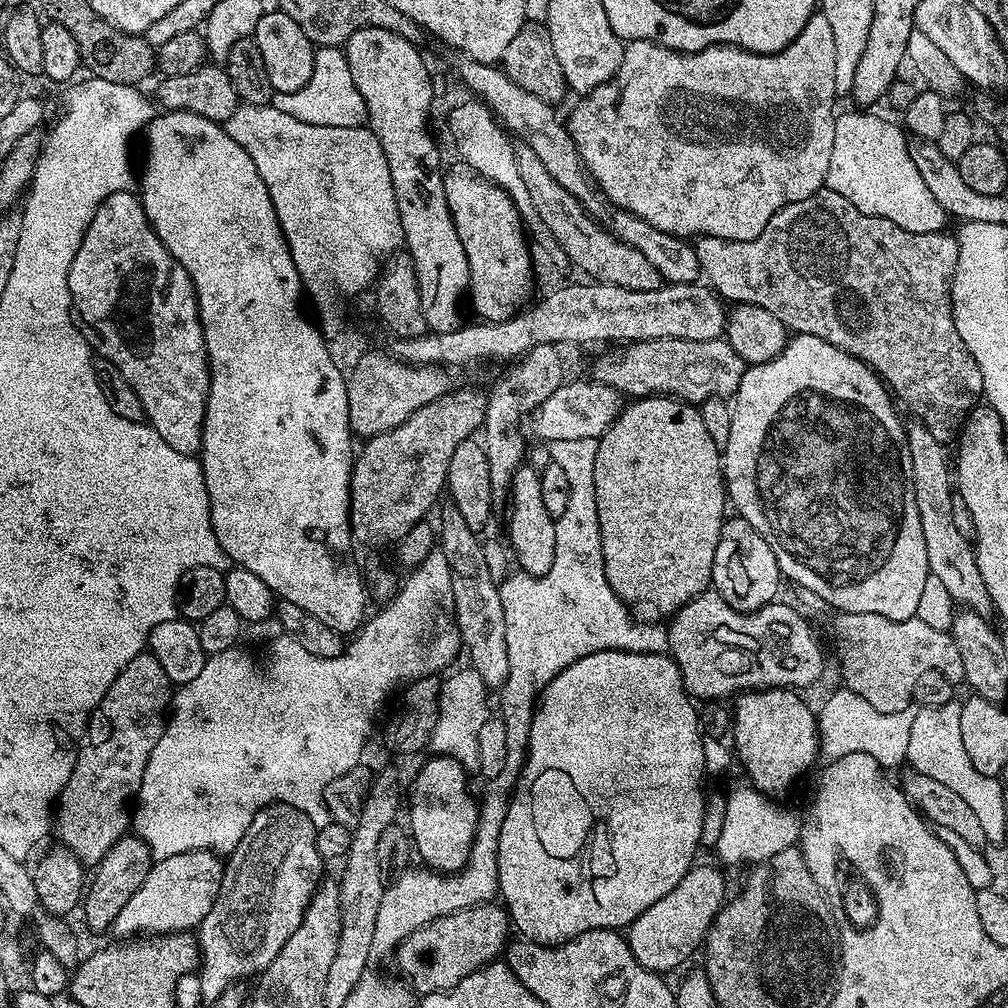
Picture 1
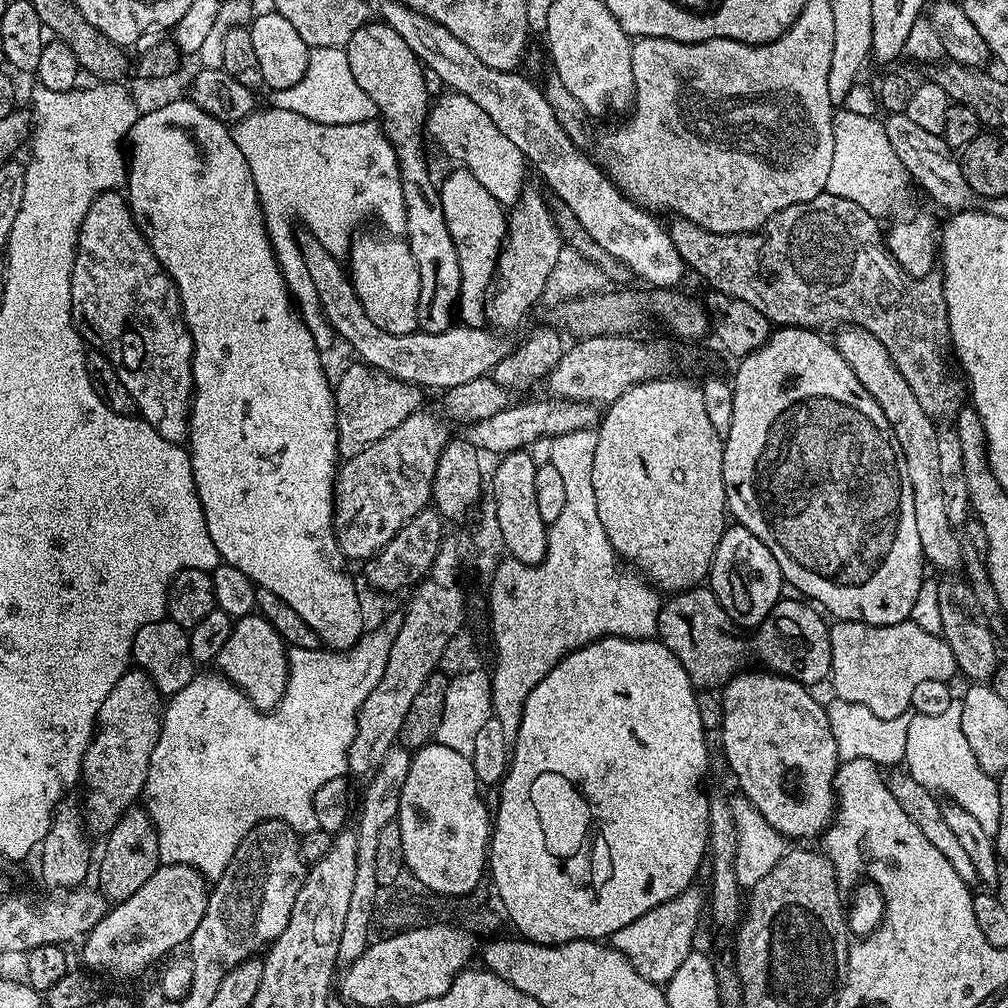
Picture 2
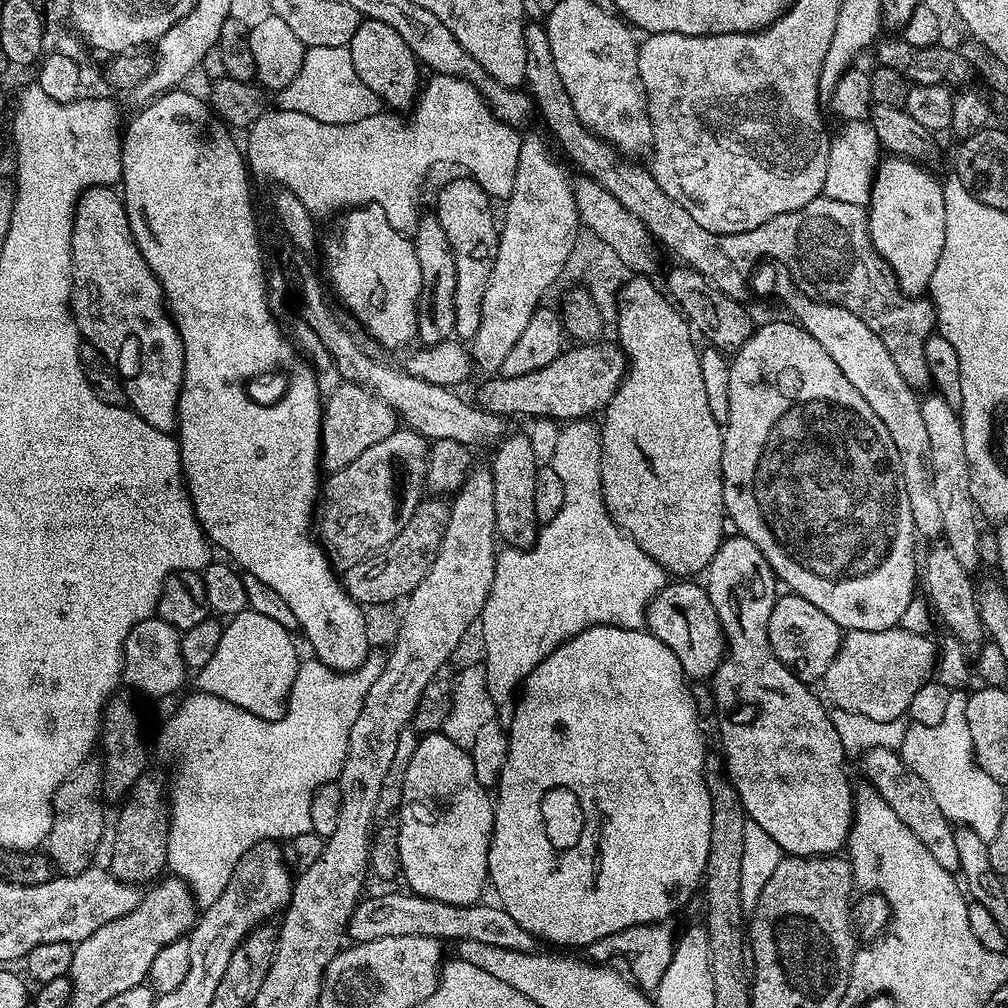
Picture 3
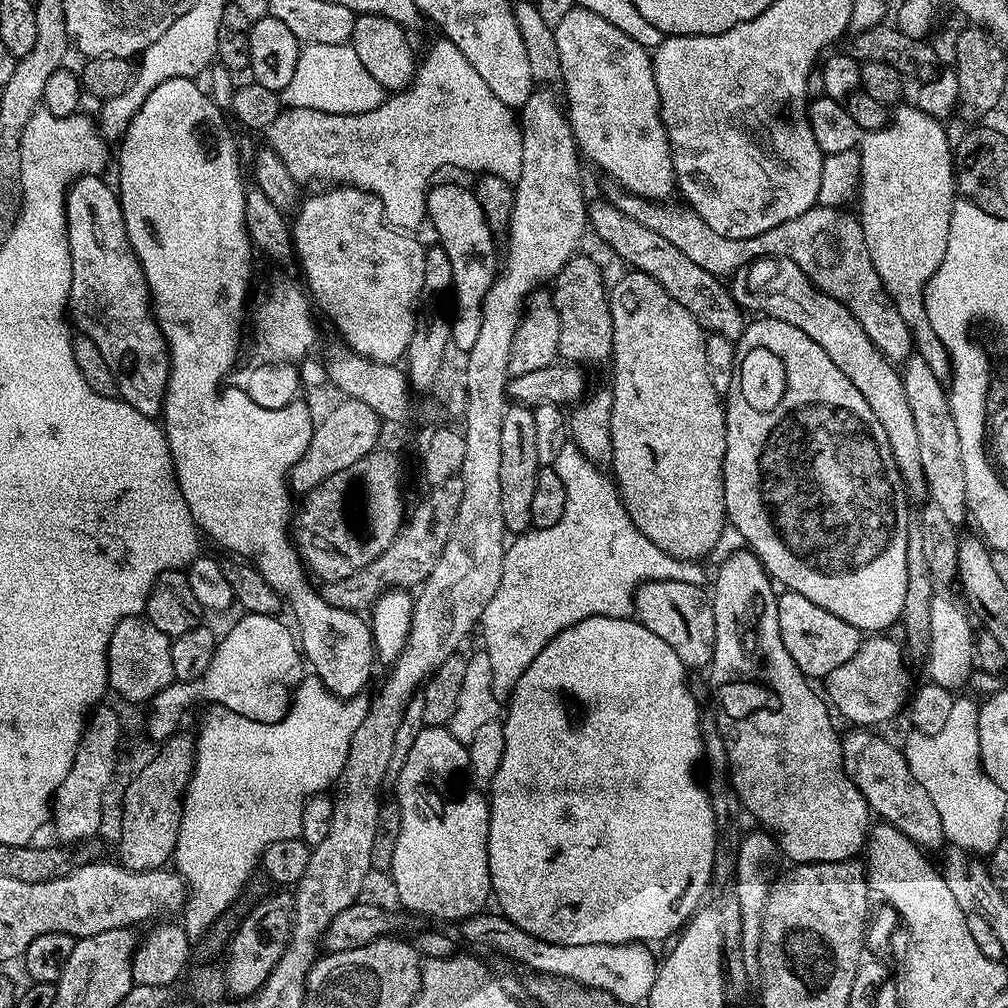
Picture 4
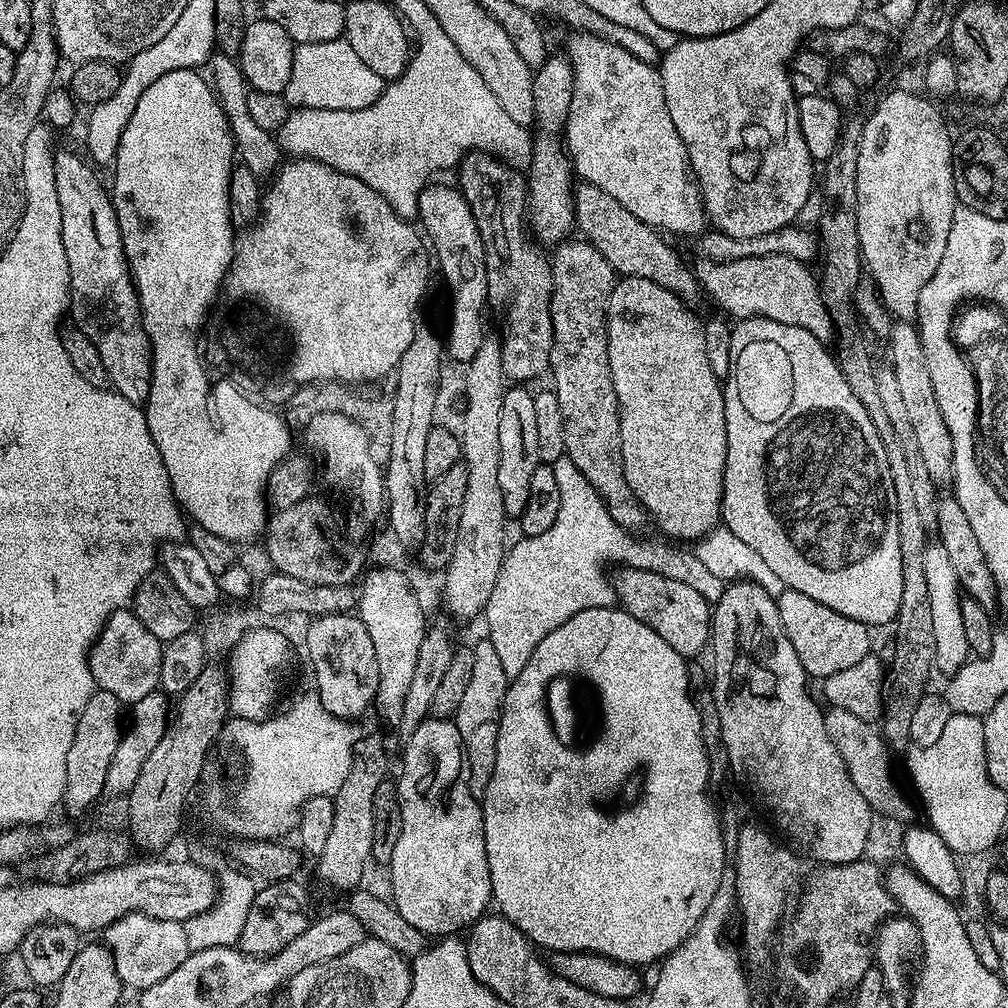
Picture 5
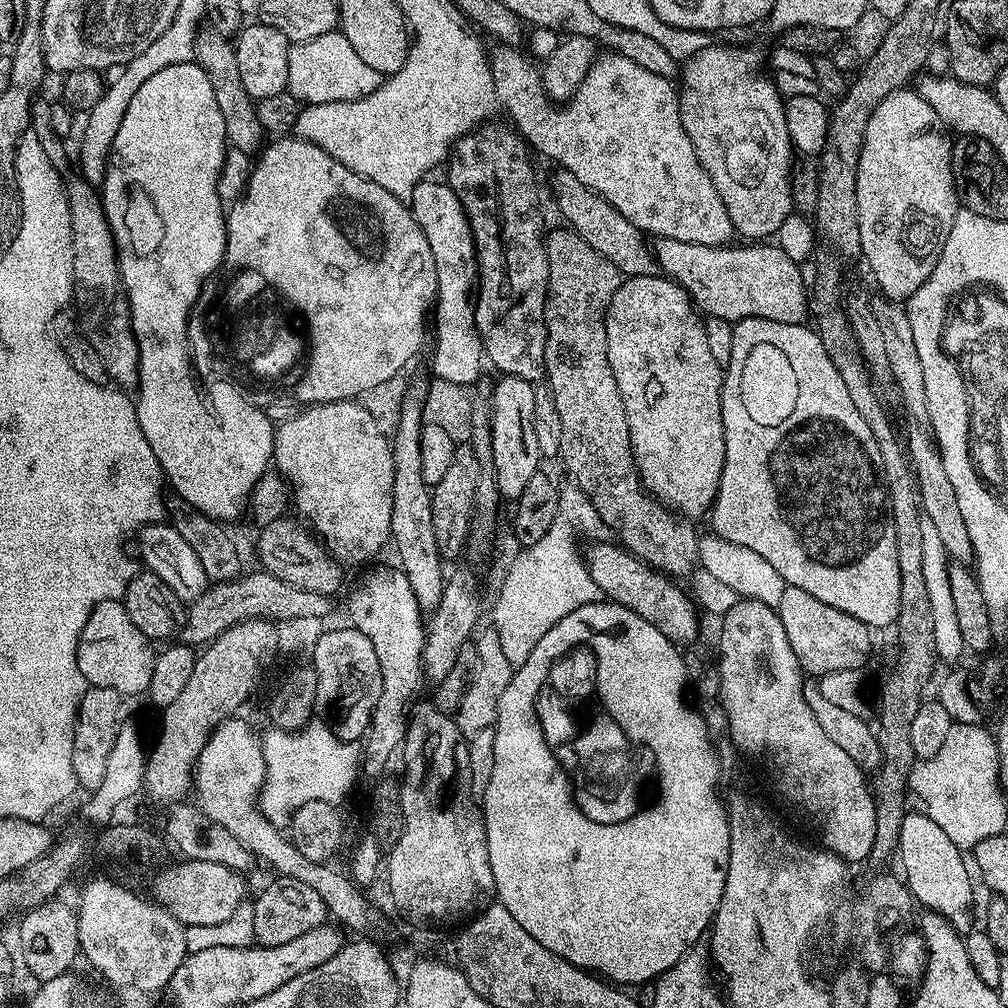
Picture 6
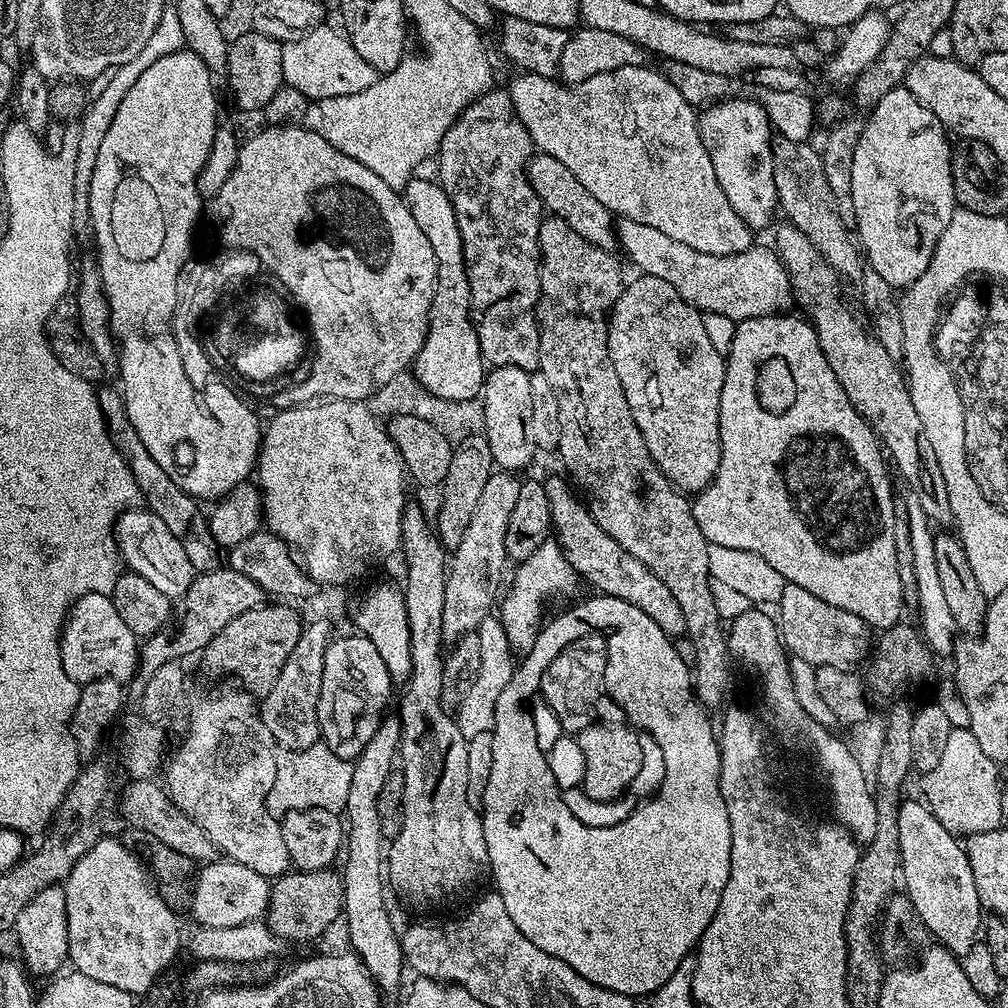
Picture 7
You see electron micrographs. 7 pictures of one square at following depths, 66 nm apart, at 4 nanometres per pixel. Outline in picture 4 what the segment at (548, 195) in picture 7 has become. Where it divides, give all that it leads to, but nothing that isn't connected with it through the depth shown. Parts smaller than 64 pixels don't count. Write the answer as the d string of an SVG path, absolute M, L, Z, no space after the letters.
M603 198L589 203L588 223L629 269L650 274L650 278L654 278L654 282L658 282L658 286L662 286L674 302L682 302L682 306L694 314L705 333L722 334L722 338L730 338L734 342L740 339L746 327L746 313L738 306L731 291L725 285L723 288L720 285L723 283L714 274L690 262L690 258L686 258L686 254L677 250L667 238L662 238L662 234L654 234L654 230L642 226L642 222L634 222L634 218L622 214L622 210Z

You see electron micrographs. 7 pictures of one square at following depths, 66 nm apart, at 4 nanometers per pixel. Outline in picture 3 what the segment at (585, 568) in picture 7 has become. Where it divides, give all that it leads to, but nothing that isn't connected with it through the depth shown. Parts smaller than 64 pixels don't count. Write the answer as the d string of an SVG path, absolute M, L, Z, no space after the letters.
M688 578L669 582L650 602L648 614L652 618L672 616L672 620L664 624L663 642L670 646L670 650L674 650L685 677L703 680L716 675L716 668L724 658L726 641L723 632L720 631L720 621L713 618L716 614L714 606L701 585L699 588L696 582Z

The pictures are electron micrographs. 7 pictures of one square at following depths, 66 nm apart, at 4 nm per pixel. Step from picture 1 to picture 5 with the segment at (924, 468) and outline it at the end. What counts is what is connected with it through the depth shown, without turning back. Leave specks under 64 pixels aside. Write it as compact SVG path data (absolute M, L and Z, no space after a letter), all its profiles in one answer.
M751 256L750 258L738 258L737 260L731 260L730 262L718 262L717 260L710 260L707 258L701 259L699 261L700 265L695 265L694 271L696 273L696 279L700 282L700 287L706 293L707 299L708 296L721 308L723 315L728 318L733 318L737 321L749 320L755 316L761 316L762 318L770 318L774 322L782 322L782 326L798 326L802 330L806 330L810 334L814 334L814 338L828 342L833 339L834 336L834 325L832 323L832 315L829 314L827 306L824 304L824 297L820 294L820 282L815 271L812 272L807 263L802 260L795 260L792 256Z

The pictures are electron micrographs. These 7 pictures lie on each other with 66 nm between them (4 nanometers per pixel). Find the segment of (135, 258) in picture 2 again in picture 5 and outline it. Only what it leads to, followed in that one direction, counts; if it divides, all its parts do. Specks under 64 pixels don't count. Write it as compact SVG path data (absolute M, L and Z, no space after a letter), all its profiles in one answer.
M57 151L54 166L54 186L58 190L58 207L62 209L62 246L66 250L68 263L70 320L80 327L90 342L94 342L94 346L98 346L98 354L102 354L102 366L106 366L111 387L120 392L122 398L144 406L148 402L152 381L152 347L144 332L144 320L140 317L140 295L136 292L132 270L124 253L109 189L105 181L104 184L100 181L100 172L81 156Z

